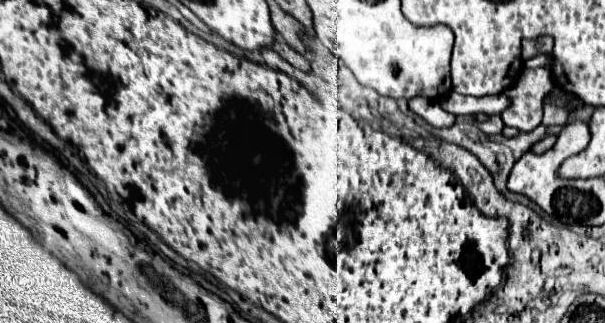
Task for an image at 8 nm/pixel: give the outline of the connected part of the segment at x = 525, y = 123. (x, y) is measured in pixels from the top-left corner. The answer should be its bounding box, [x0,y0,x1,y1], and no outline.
[501,68,553,132]

